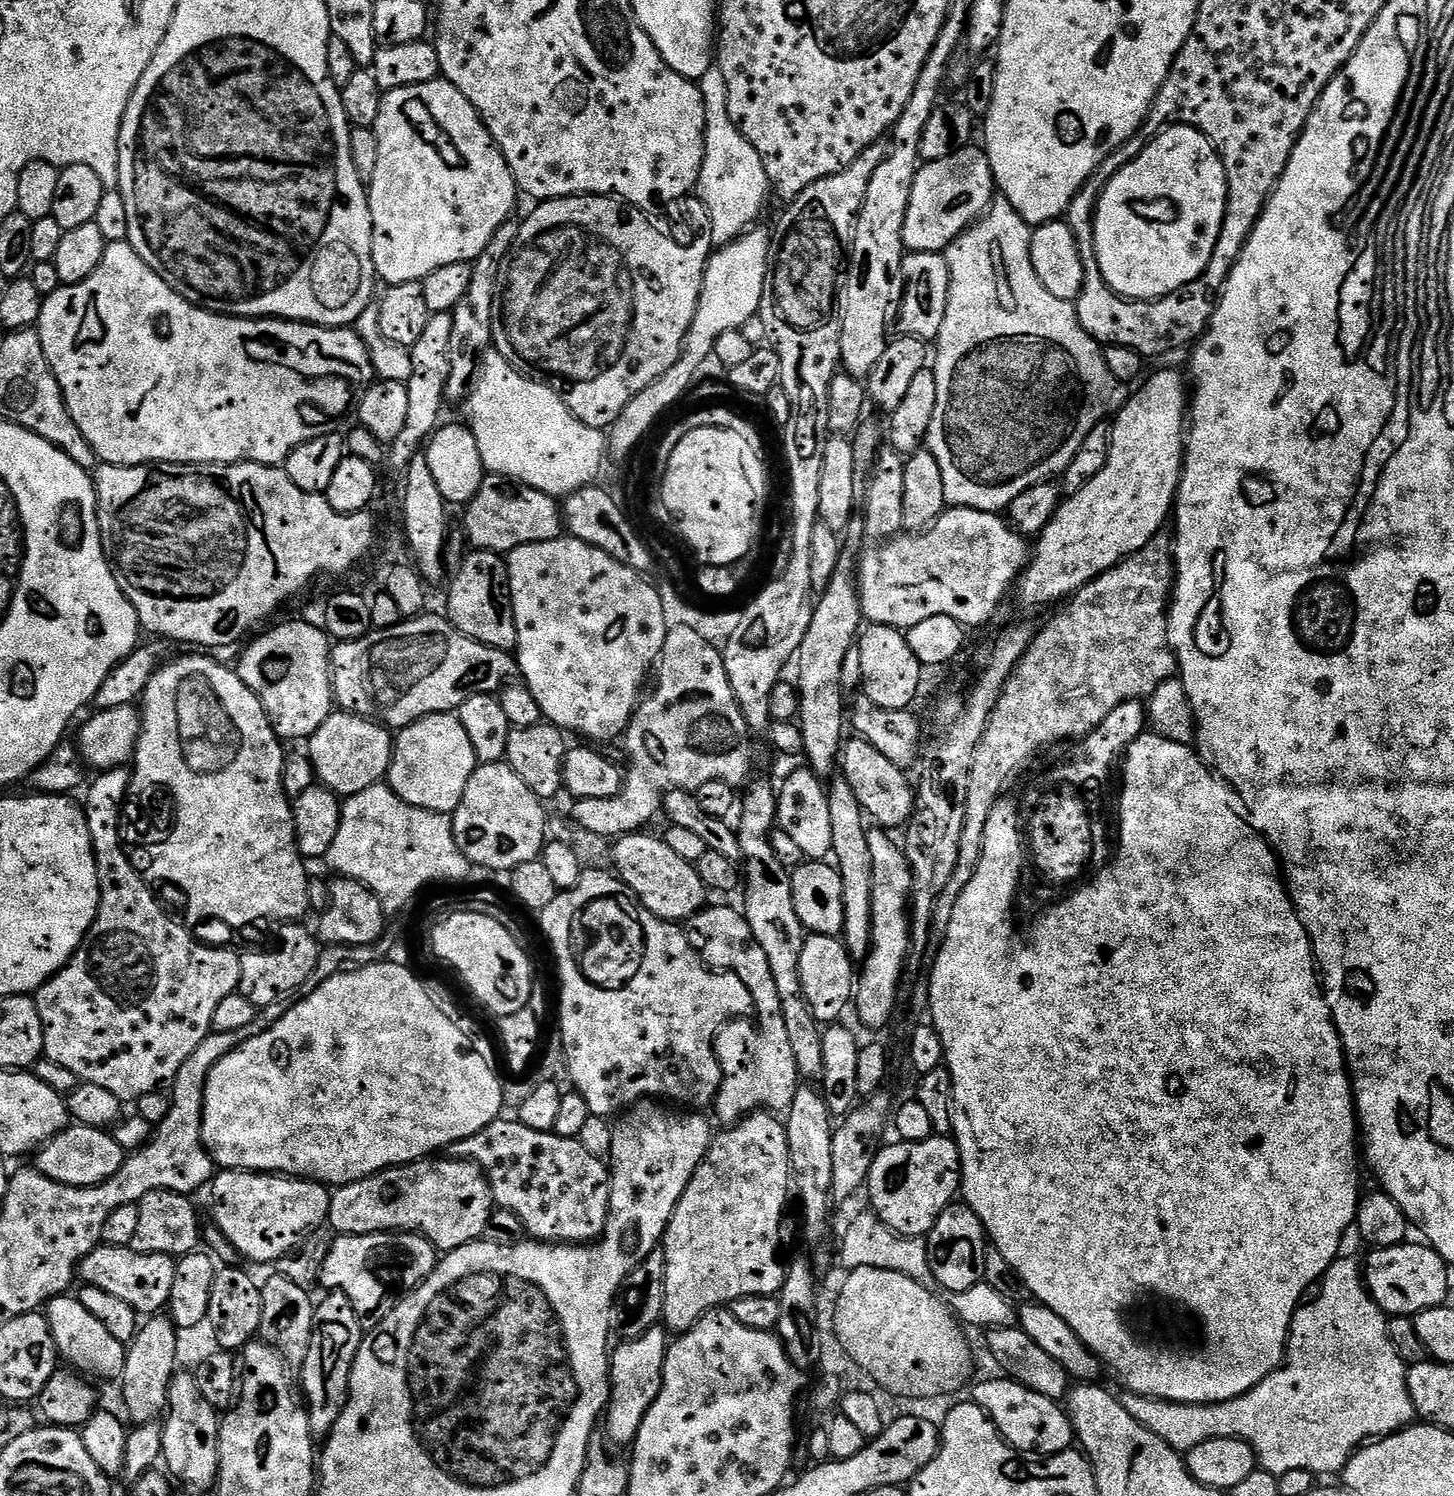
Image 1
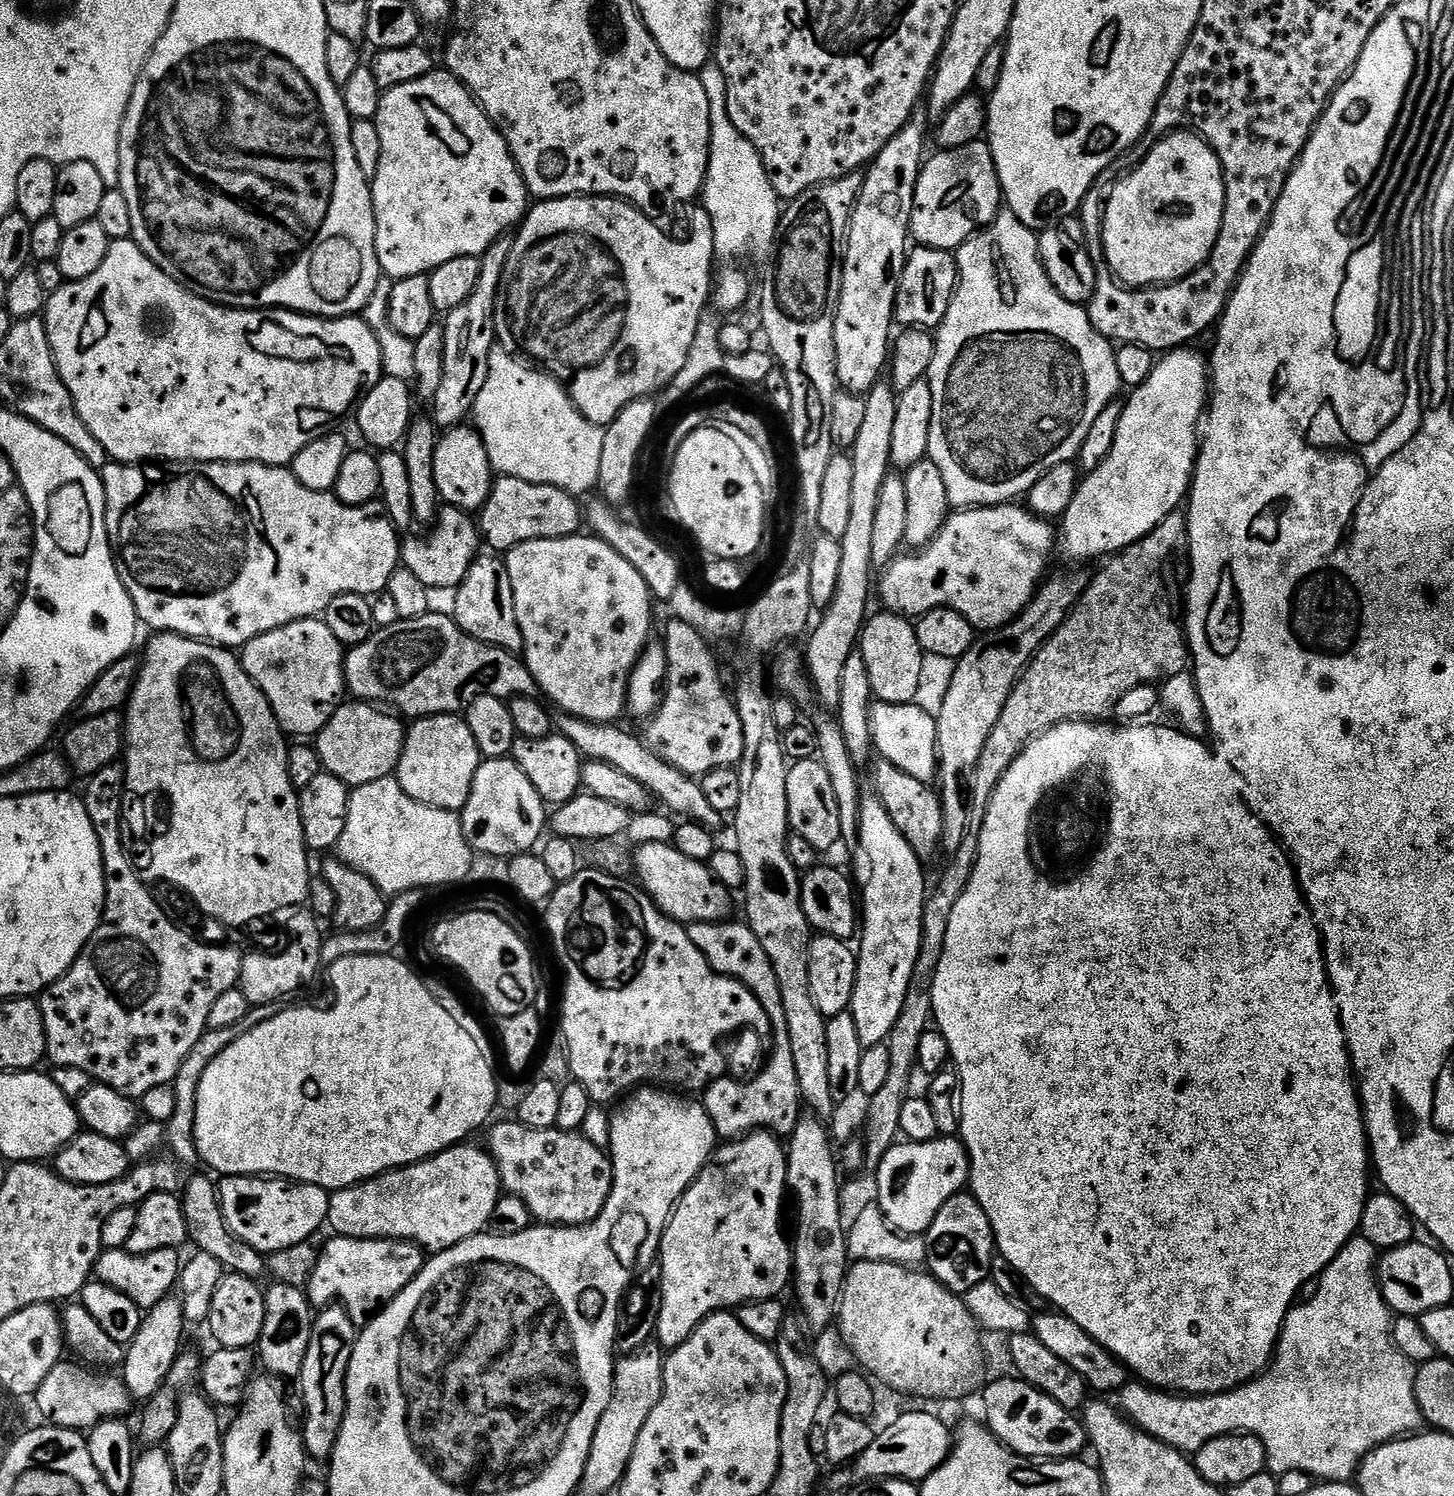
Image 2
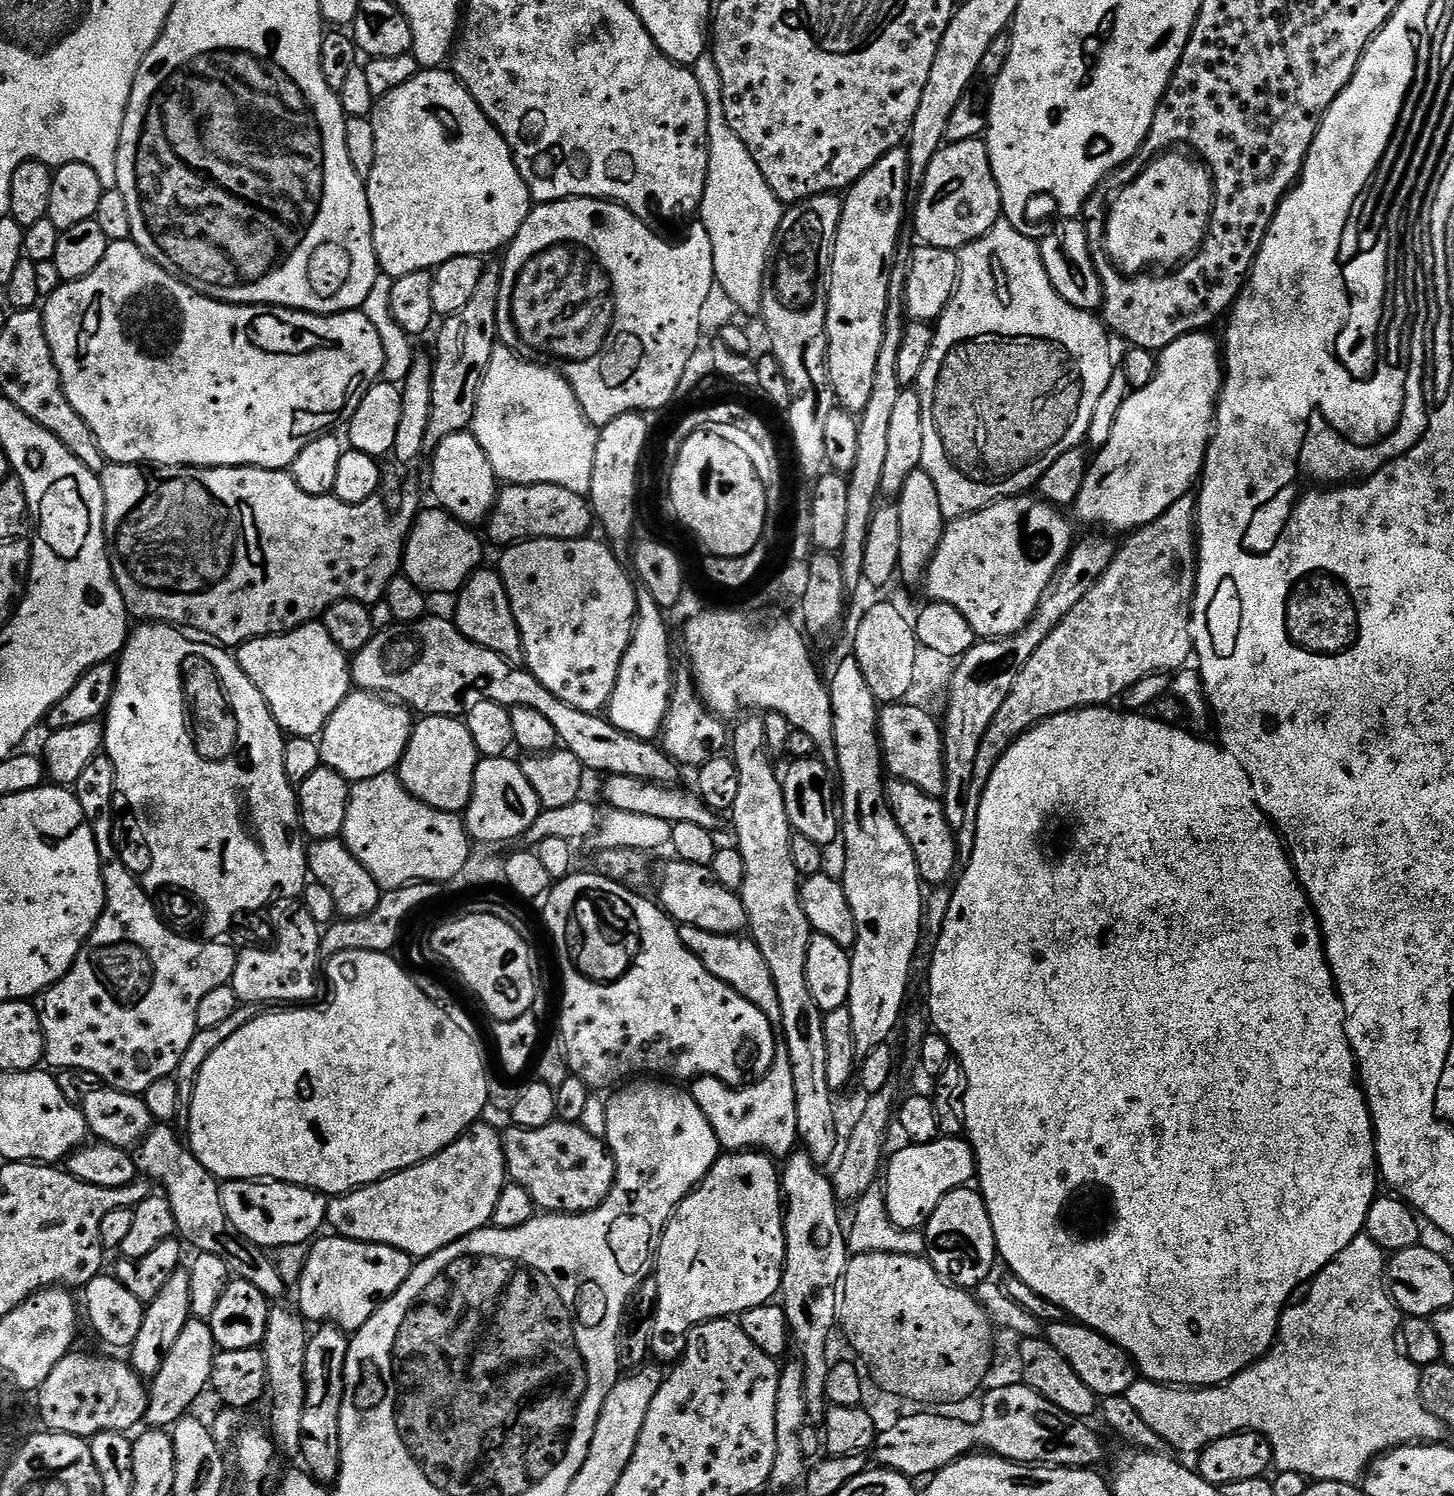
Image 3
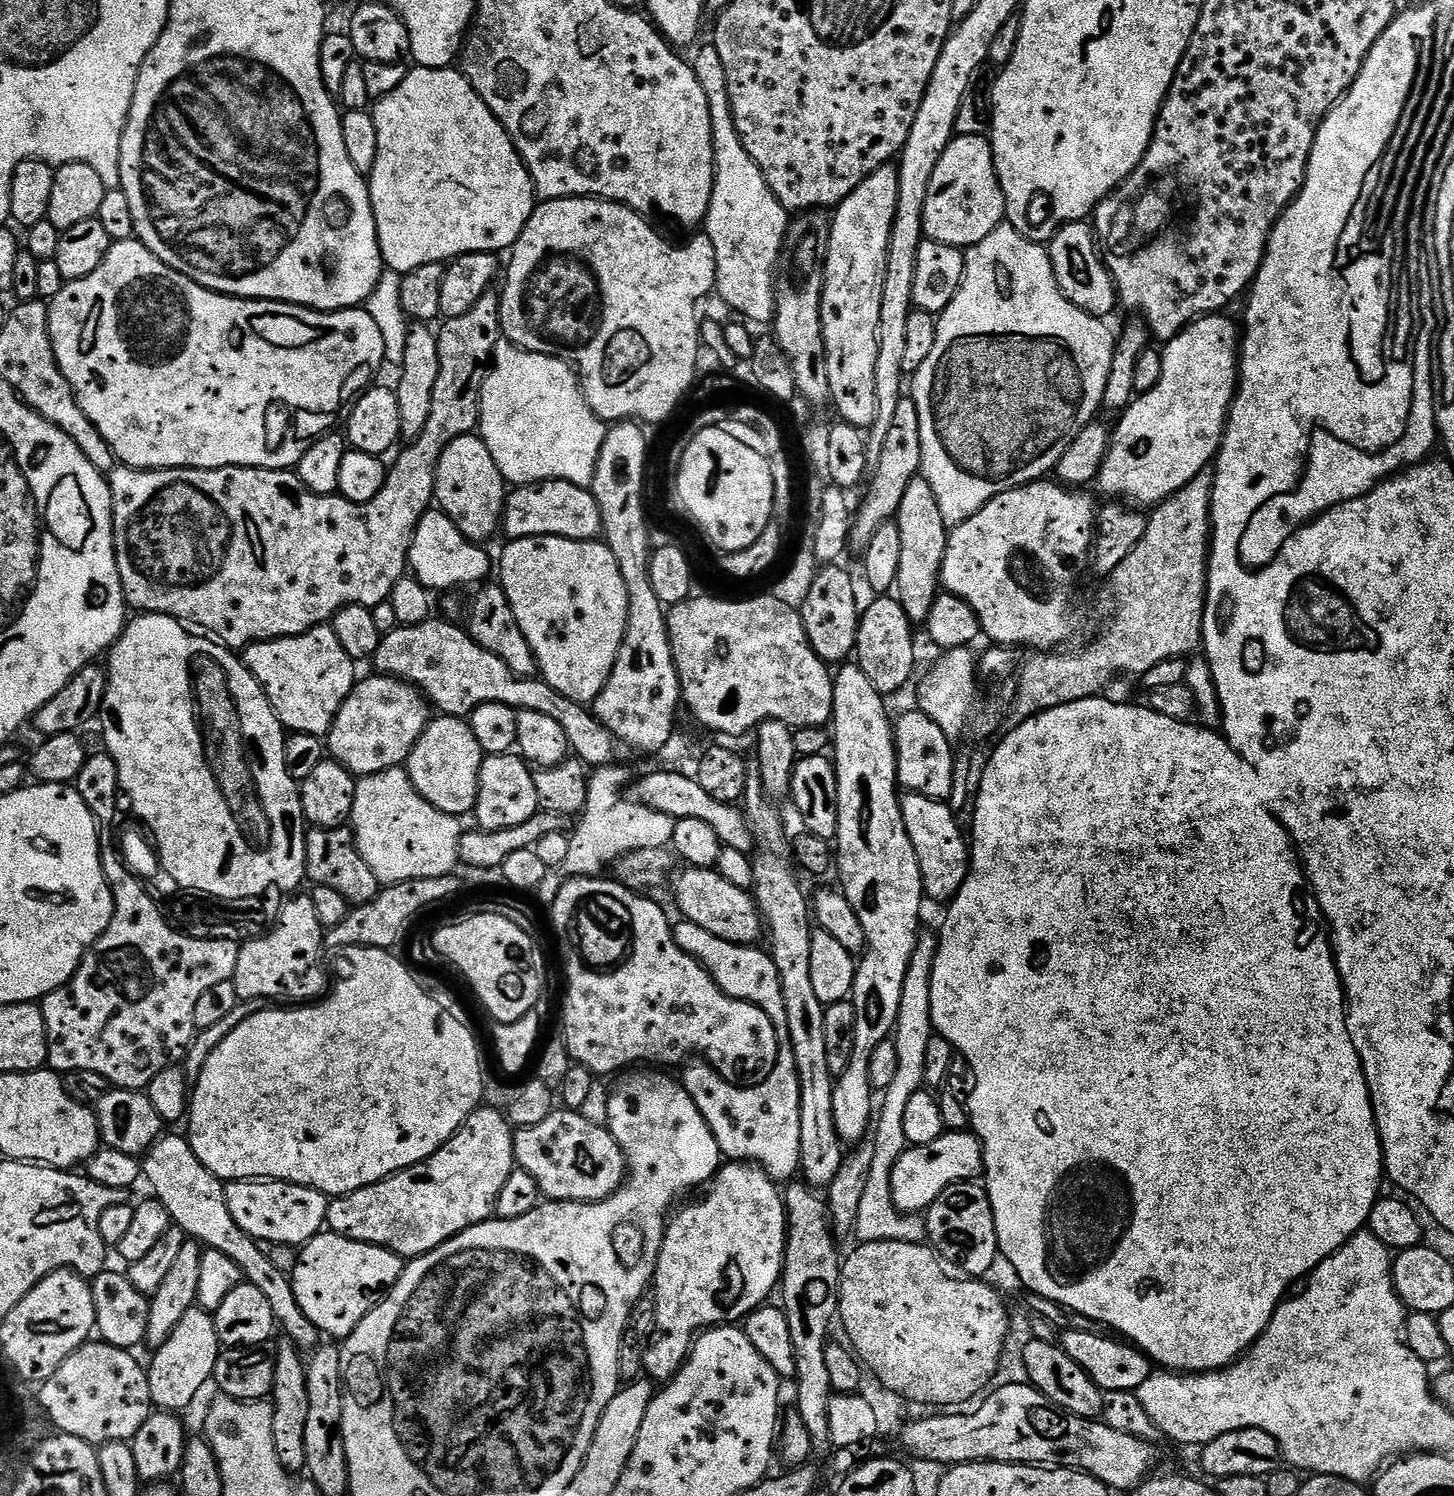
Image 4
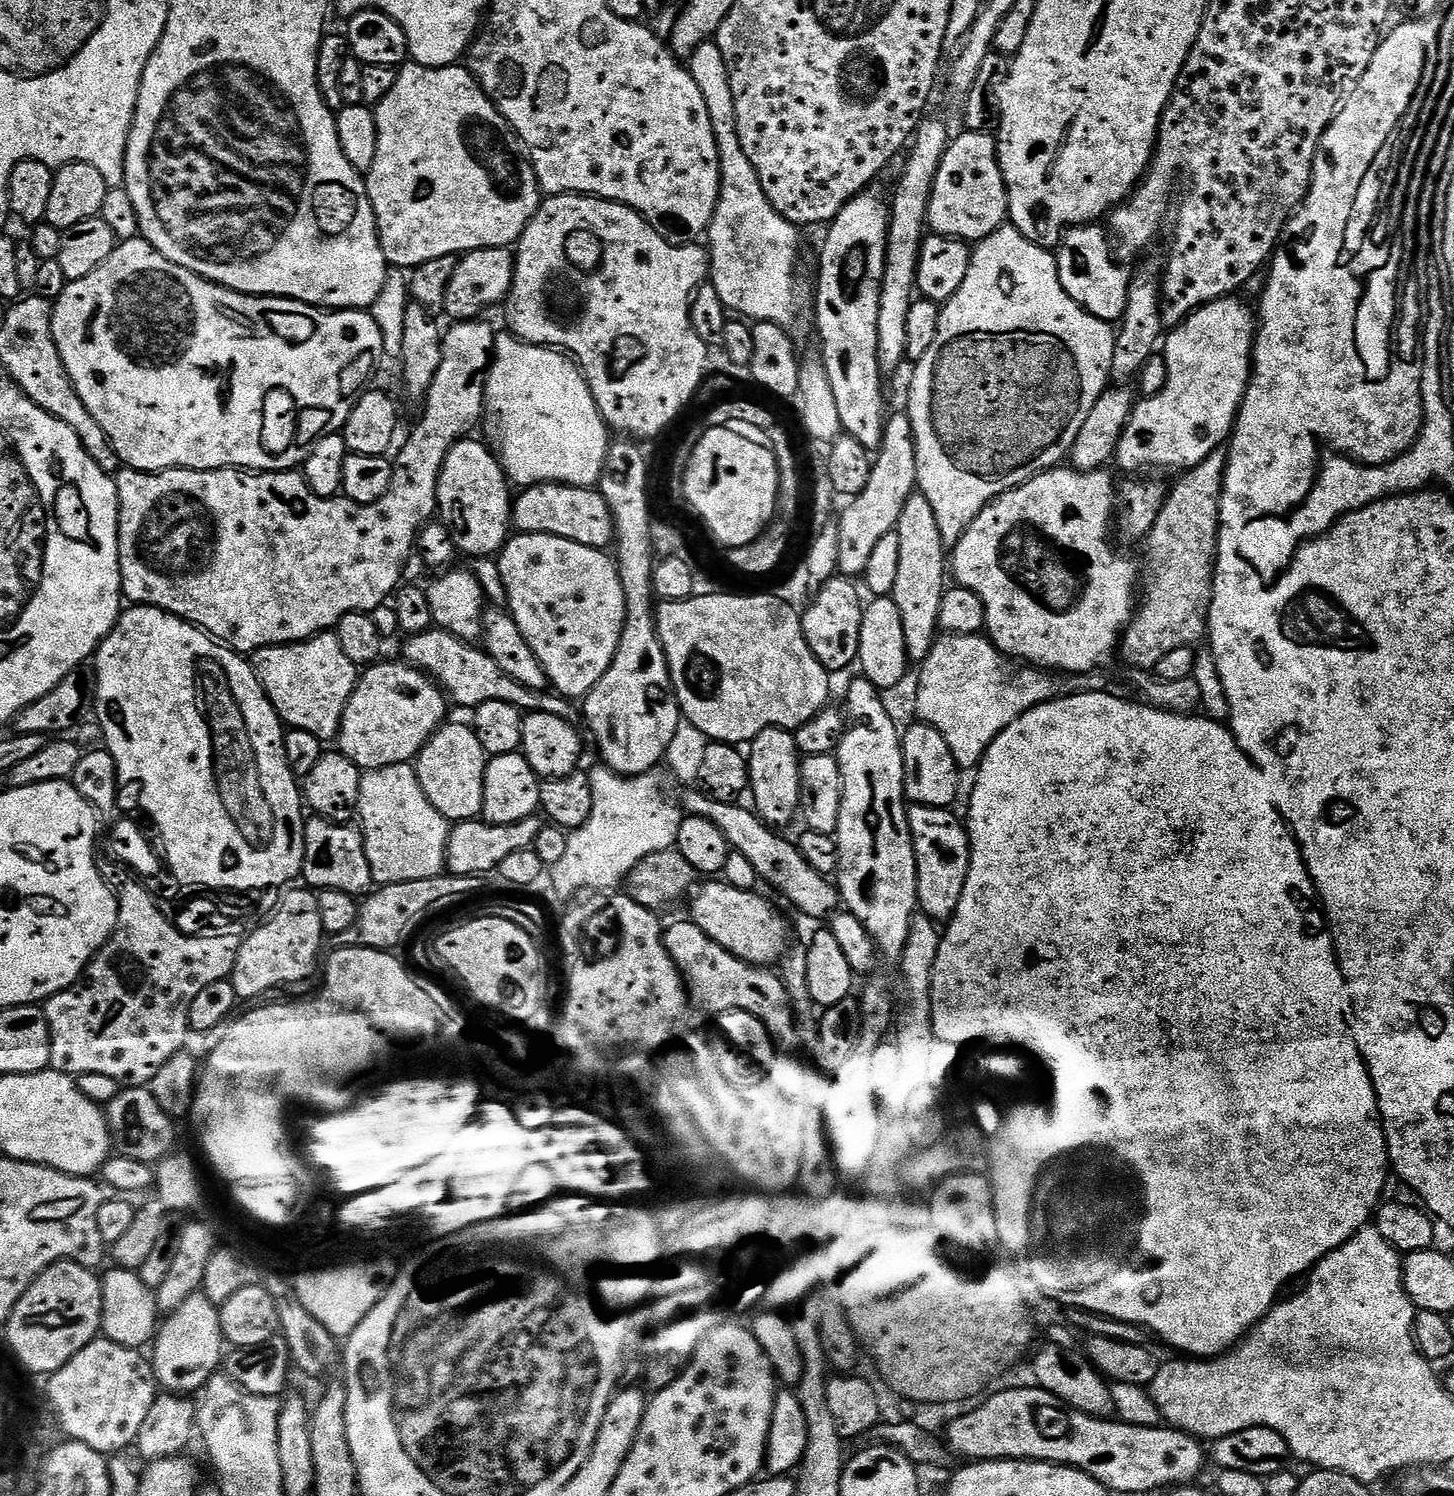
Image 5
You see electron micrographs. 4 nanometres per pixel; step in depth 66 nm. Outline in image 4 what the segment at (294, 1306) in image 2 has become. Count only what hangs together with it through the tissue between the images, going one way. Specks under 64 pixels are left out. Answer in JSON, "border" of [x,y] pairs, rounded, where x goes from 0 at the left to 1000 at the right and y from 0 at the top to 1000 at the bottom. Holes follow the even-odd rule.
{"border":[[[195,897],[190,901],[186,938],[188,943],[188,969],[191,972],[191,977],[194,977],[199,985],[208,985],[210,982],[210,950],[213,946],[212,916],[210,907],[200,897]]]}

